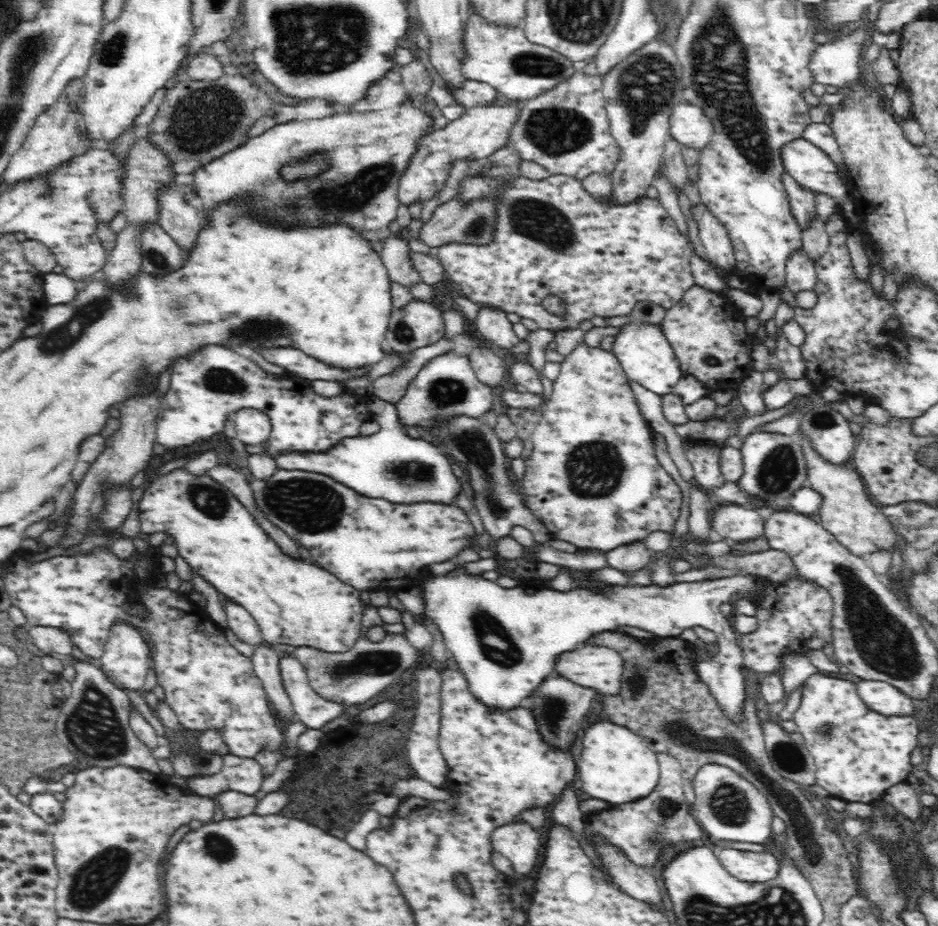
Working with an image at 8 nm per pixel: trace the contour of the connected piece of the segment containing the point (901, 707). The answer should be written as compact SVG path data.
M863 680L855 684L857 696L869 710L882 713L891 719L916 716L917 700L905 695L895 686L878 680Z

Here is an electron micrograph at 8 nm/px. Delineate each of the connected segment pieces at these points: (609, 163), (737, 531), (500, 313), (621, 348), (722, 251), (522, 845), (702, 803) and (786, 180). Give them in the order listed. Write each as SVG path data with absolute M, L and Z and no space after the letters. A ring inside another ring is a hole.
M583 70L575 71L569 79L563 80L552 87L550 91L543 92L542 95L535 96L534 98L521 102L520 113L517 114L517 120L513 124L512 132L510 132L512 147L517 151L522 159L534 160L538 164L542 164L550 175L560 175L563 173L564 176L572 176L578 178L580 181L584 180L586 176L590 174L601 174L602 176L611 176L612 170L616 168L617 158L620 157L619 146L617 146L616 139L612 138L609 134L609 120L608 113L605 107L605 96L603 93L603 84L601 81L600 74L588 75Z
M724 502L716 505L711 514L711 528L720 536L736 542L762 536L764 513L749 506Z
M479 305L474 322L475 329L498 351L505 352L521 340L514 331L509 314L500 308Z
M628 322L618 328L618 334L611 338L610 350L620 361L621 367L631 380L660 397L674 392L680 378L685 376L680 368L672 345L665 339L660 325L650 322Z
M702 202L693 204L690 210L710 259L731 274L736 262L735 251L725 226L713 216L712 211L703 206Z
M520 818L512 819L508 824L495 828L489 834L493 850L502 852L512 860L518 874L530 872L538 862L540 834L530 823Z
M704 764L690 780L696 793L696 801L691 805L691 811L704 832L718 840L754 844L762 844L768 840L775 815L759 788L722 764Z
M788 173L782 174L783 185L791 206L792 214L800 228L810 226L816 214L815 193L800 186Z

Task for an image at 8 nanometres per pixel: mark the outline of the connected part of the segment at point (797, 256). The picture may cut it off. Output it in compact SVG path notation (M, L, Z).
M804 247L793 253L787 260L785 268L785 285L792 293L797 294L804 290L814 290L816 286L815 260L810 257Z

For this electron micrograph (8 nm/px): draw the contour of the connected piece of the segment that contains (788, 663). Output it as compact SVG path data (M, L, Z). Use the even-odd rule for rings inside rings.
M788 654L784 658L784 667L780 671L780 682L785 701L792 700L793 694L803 685L804 681L819 670L807 655L804 654Z

